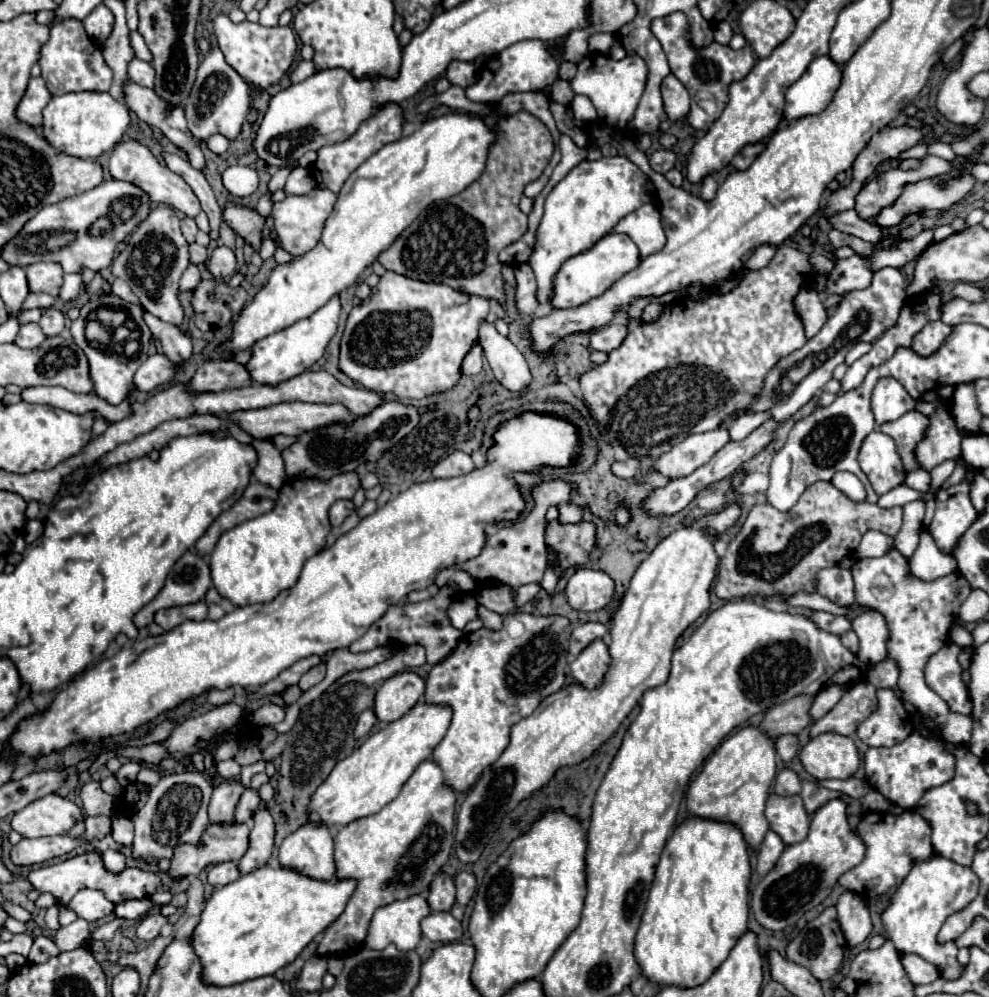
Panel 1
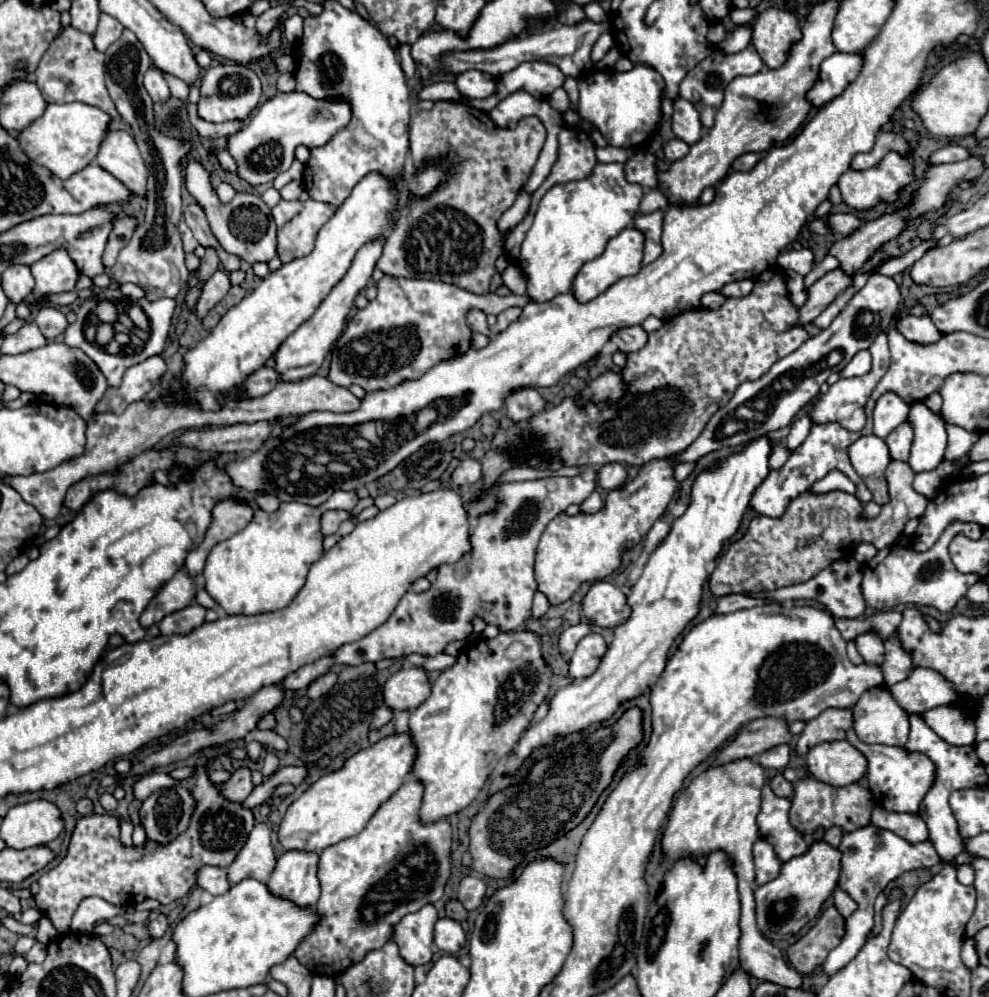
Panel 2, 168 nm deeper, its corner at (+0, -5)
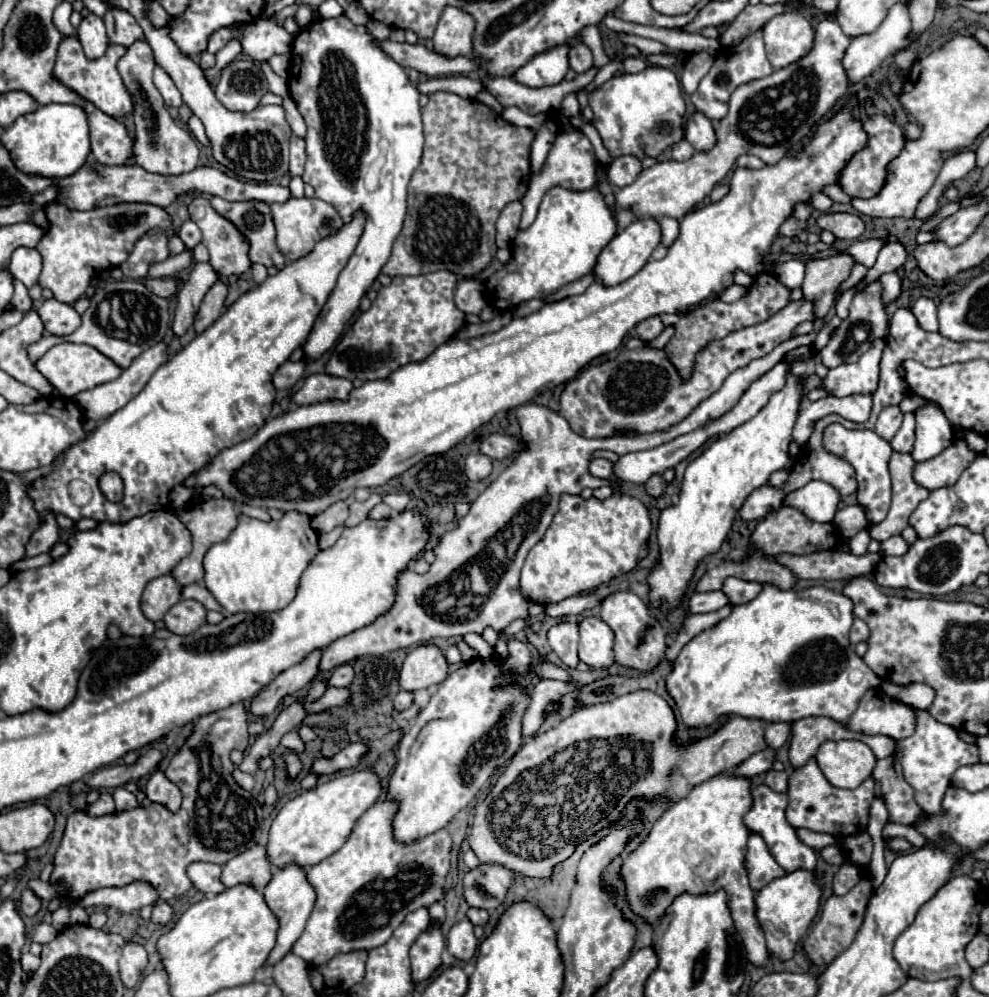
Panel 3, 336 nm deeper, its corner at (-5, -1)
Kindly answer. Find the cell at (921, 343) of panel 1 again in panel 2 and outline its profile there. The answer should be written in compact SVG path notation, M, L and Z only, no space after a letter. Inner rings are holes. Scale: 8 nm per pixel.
M924 313L924 315L904 315L904 317L898 319L896 329L906 339L910 339L914 343L922 343L922 345L936 343L942 337L942 333L930 321L930 315L928 313Z

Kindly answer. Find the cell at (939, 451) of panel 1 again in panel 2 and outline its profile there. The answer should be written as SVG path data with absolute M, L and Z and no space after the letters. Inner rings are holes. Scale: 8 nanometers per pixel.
M914 403L910 407L908 423L914 429L914 443L910 449L912 471L932 471L946 451L946 429L942 415L932 413L924 403Z

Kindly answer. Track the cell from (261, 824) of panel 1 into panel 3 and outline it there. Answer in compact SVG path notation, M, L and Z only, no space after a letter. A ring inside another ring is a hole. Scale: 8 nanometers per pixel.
M253 845L251 849L243 851L241 855L233 857L223 865L221 881L225 887L233 887L239 883L251 883L259 891L265 889L265 885L271 881L273 865L267 857L265 845Z

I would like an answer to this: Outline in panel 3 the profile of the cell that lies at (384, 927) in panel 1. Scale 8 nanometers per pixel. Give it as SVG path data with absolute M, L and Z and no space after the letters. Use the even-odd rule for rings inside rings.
M435 903L429 907L429 919L429 927L417 937L417 941L409 949L413 981L427 979L441 965L441 953L445 949L445 939L441 933L441 925L445 921L443 903Z

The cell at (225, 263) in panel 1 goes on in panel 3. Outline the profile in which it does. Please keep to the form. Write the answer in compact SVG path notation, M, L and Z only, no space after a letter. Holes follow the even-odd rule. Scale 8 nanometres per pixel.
M217 279L217 283L203 297L201 307L197 311L197 317L195 317L195 323L193 323L197 333L205 331L205 327L209 327L221 315L225 297L227 297L227 283L223 283L221 279Z

